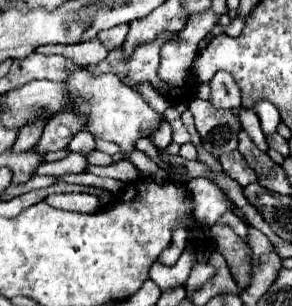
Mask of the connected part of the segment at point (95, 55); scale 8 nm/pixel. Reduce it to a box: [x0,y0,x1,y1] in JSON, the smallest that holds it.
[36,38,108,66]

